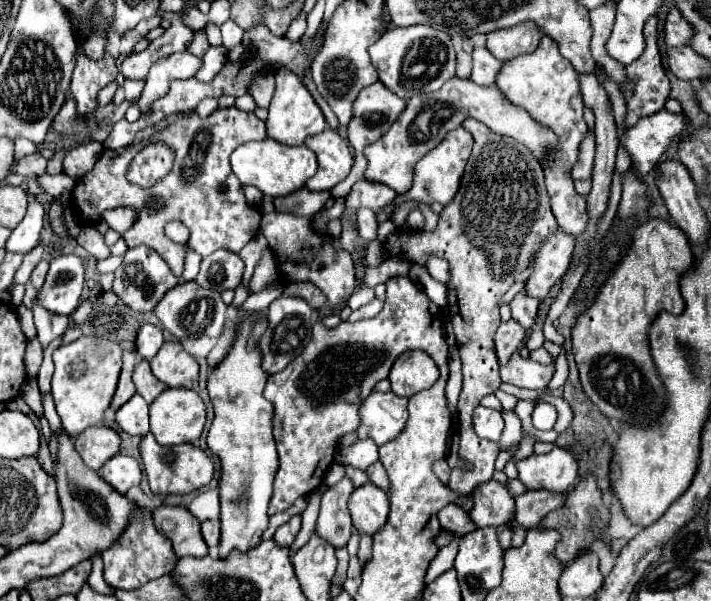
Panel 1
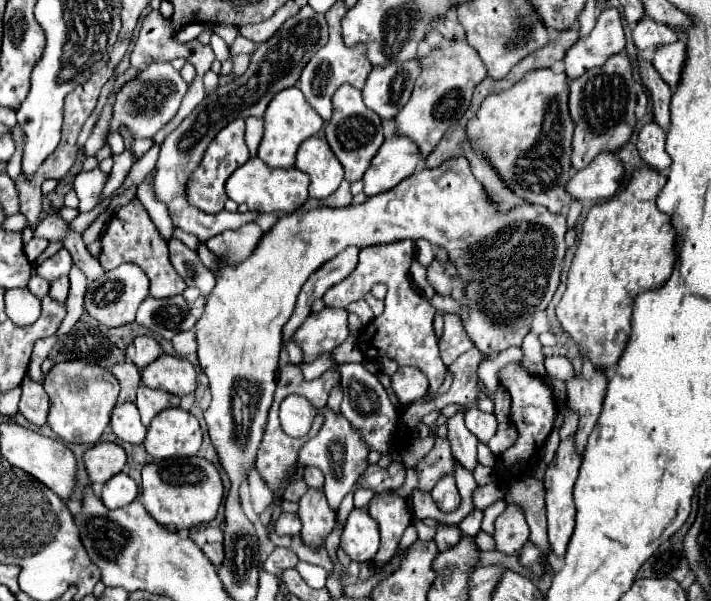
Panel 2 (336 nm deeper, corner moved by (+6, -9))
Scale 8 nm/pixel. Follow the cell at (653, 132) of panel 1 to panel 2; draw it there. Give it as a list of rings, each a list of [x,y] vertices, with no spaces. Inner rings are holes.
[[[615,151],[607,155],[597,155],[583,171],[567,183],[567,191],[575,199],[583,201],[605,201],[619,191],[619,181],[623,177],[623,163]]]

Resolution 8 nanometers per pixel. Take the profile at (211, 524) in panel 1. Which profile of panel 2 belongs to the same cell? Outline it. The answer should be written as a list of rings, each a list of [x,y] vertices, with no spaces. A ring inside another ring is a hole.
[[[205,543],[203,545],[203,553],[209,557],[209,561],[219,567],[223,561],[223,545],[221,543]]]

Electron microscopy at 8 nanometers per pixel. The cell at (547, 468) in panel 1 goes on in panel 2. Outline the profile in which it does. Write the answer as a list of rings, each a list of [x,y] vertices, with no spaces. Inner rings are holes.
[[[507,505],[507,509],[495,519],[495,543],[497,551],[519,555],[529,541],[529,525],[519,505]]]

